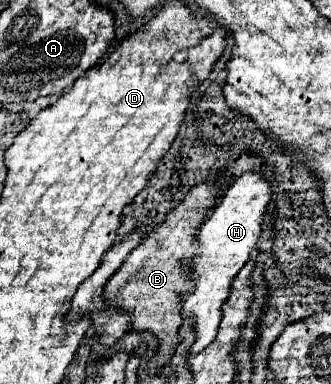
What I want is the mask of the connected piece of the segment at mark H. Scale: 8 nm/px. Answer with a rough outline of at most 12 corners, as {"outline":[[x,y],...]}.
{"outline":[[249,170],[199,230],[189,356],[215,338],[221,304],[261,236],[273,190]]}

